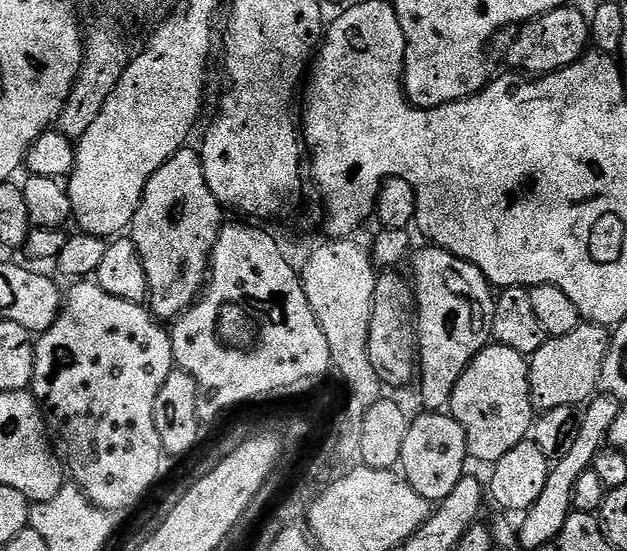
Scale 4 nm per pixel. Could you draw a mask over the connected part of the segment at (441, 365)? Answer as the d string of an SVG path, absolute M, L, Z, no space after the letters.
M434 245L424 248L417 249L411 259L416 306L413 326L417 336L417 399L423 402L424 412L443 413L450 408L453 389L469 361L492 342L496 298L487 278L471 262Z

